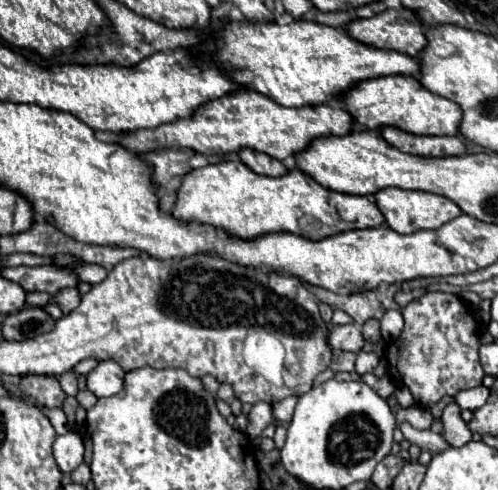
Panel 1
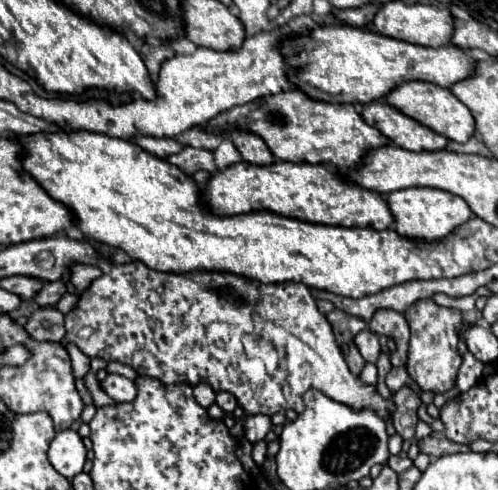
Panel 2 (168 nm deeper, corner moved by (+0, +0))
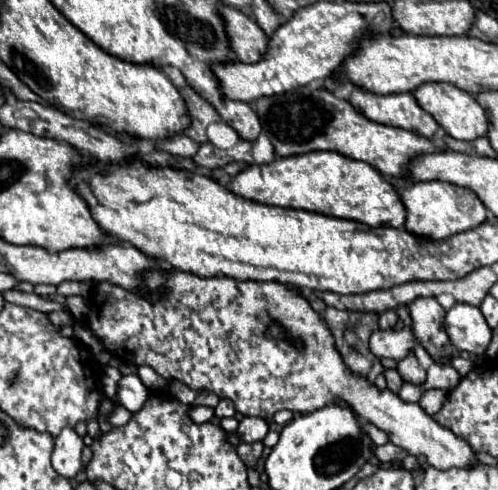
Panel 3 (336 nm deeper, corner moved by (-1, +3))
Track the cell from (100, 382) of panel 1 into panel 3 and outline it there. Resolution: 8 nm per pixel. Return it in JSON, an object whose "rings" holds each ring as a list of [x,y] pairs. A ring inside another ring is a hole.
{"rings":[[[127,374],[121,376],[119,384],[117,384],[117,402],[123,404],[129,412],[137,412],[143,402],[147,400],[149,390],[143,386],[143,382],[139,380],[137,374]]]}

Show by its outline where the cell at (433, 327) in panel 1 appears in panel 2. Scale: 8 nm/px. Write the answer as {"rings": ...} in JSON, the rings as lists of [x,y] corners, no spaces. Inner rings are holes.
{"rings":[[[432,299],[418,301],[406,313],[410,325],[410,347],[408,347],[408,375],[426,391],[446,393],[454,387],[456,375],[462,363],[458,353],[458,329],[462,327],[464,319],[456,309],[442,309]]]}

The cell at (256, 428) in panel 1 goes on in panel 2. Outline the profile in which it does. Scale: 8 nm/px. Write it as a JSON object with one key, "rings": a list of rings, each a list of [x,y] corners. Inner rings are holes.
{"rings":[[[250,415],[250,417],[244,419],[244,437],[250,443],[262,441],[266,437],[266,433],[270,431],[270,427],[272,427],[270,417],[266,417],[266,415]]]}

